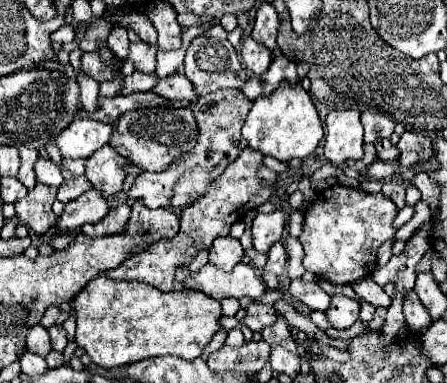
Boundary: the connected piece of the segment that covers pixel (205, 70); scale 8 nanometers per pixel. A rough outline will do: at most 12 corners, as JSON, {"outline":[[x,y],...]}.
{"outline":[[197,36],[185,76],[197,96],[241,88],[245,68],[227,40]]}

